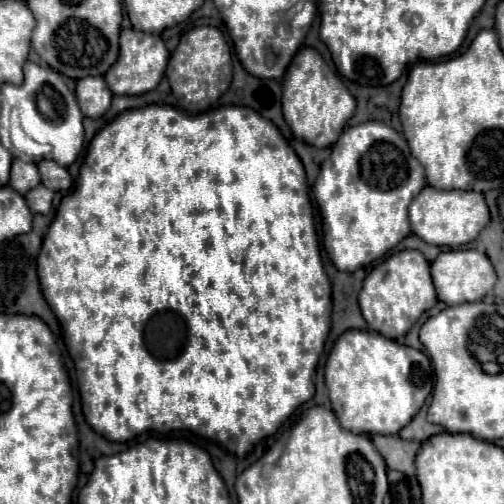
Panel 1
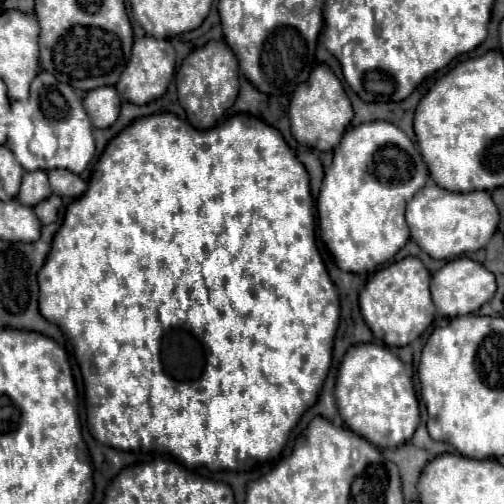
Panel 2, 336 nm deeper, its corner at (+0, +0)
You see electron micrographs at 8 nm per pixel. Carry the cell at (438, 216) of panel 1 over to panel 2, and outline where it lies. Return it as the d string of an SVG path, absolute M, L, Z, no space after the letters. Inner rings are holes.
M429 182L413 196L413 200L407 202L405 220L409 224L409 230L413 232L411 240L431 258L445 260L485 248L489 238L497 230L499 212L489 192L459 194L445 190L435 182Z

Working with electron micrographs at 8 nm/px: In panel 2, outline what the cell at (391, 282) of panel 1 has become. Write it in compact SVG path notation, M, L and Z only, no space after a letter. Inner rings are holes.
M407 256L377 270L377 274L359 294L361 314L375 338L385 342L387 346L407 346L431 326L435 318L435 306L429 294L429 280L429 270L415 256Z

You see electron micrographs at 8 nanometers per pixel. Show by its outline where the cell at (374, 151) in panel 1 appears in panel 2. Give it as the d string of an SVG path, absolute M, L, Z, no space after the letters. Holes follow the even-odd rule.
M367 122L349 128L335 148L333 164L325 172L321 192L317 198L317 214L321 240L335 258L335 264L345 272L373 272L383 262L391 260L409 240L405 222L405 204L427 182L427 166L411 142L411 138L391 122Z

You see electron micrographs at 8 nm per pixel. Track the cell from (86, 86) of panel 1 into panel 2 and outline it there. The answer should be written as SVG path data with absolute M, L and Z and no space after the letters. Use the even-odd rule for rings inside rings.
M101 86L97 90L89 90L83 104L95 128L109 128L117 120L121 108L121 100L113 86Z

